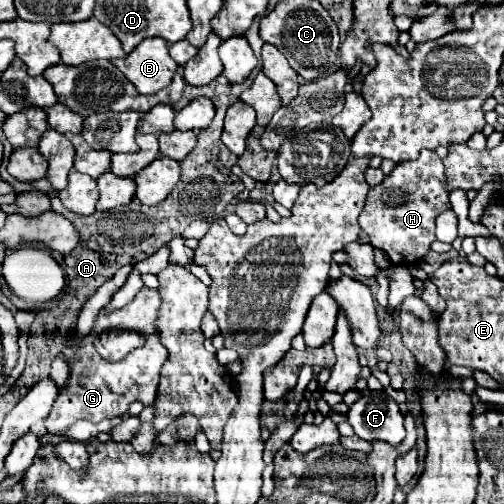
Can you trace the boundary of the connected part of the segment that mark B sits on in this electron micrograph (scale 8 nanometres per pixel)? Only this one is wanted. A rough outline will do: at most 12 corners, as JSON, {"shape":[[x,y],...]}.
{"shape":[[160,37],[112,59],[142,95],[168,87],[178,69]]}

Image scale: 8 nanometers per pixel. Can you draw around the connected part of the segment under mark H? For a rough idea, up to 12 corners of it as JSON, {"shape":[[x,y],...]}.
{"shape":[[424,149],[370,189],[360,227],[416,265],[448,209],[442,159]]}

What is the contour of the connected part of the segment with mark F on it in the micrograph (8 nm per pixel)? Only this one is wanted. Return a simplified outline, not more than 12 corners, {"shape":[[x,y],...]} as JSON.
{"shape":[[384,395],[350,405],[346,421],[366,441],[406,437],[398,405]]}

